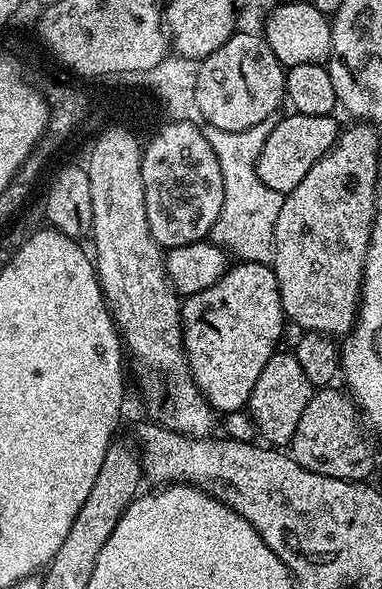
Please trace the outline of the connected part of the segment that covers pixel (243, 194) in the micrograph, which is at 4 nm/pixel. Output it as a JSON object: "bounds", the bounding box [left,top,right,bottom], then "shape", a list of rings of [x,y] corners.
{"bounds":[205,122,283,264],"shape":[[[266,122],[239,132],[212,127],[205,129],[224,174],[224,206],[220,206],[220,218],[216,218],[208,240],[223,248],[231,257],[238,256],[234,258],[242,262],[255,260],[258,264],[264,264],[274,255],[276,218],[280,218],[283,193],[264,186],[258,177],[258,155],[270,129],[271,125]]]}

